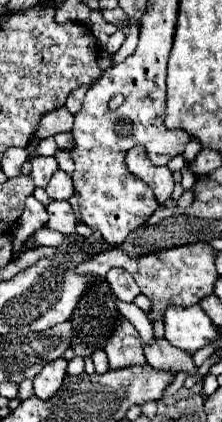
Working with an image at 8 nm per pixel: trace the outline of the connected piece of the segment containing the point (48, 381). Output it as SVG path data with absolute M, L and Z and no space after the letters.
M60 357L51 363L47 363L43 367L43 371L33 379L35 385L35 395L39 399L49 399L61 385L63 377L65 377L65 369L67 369L68 362Z

